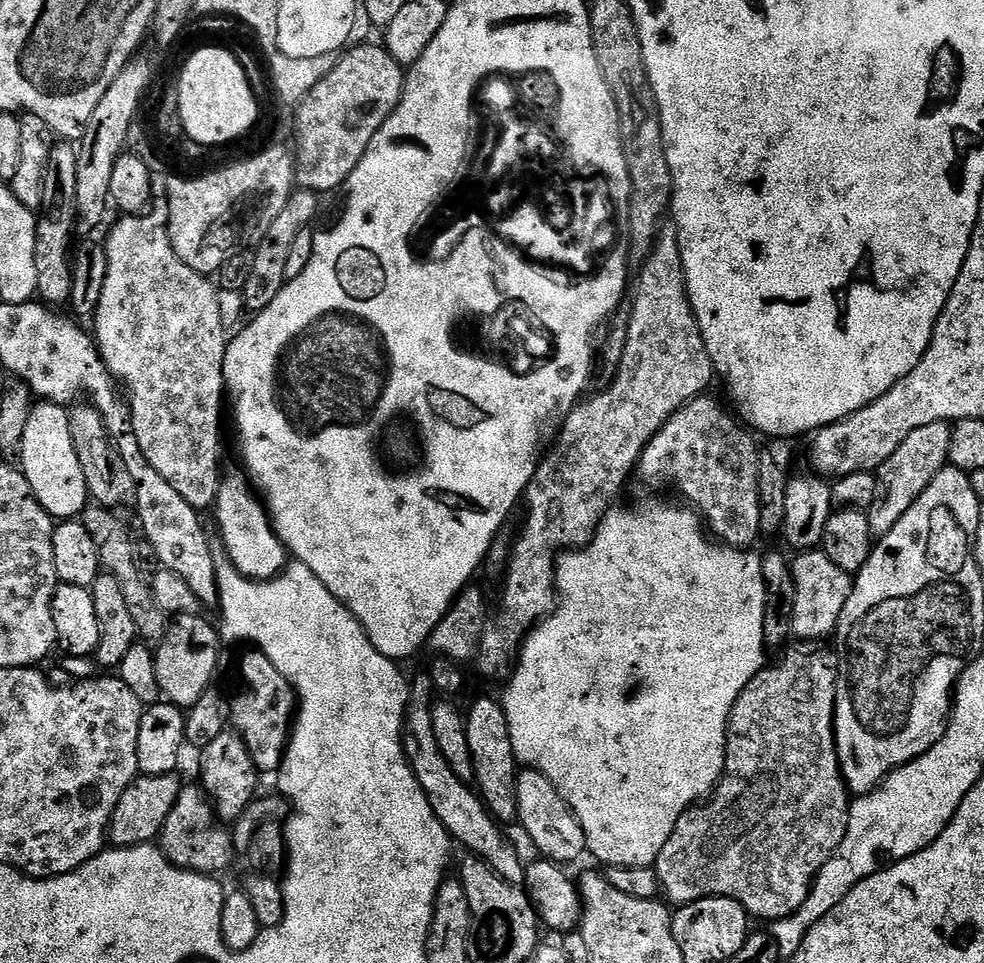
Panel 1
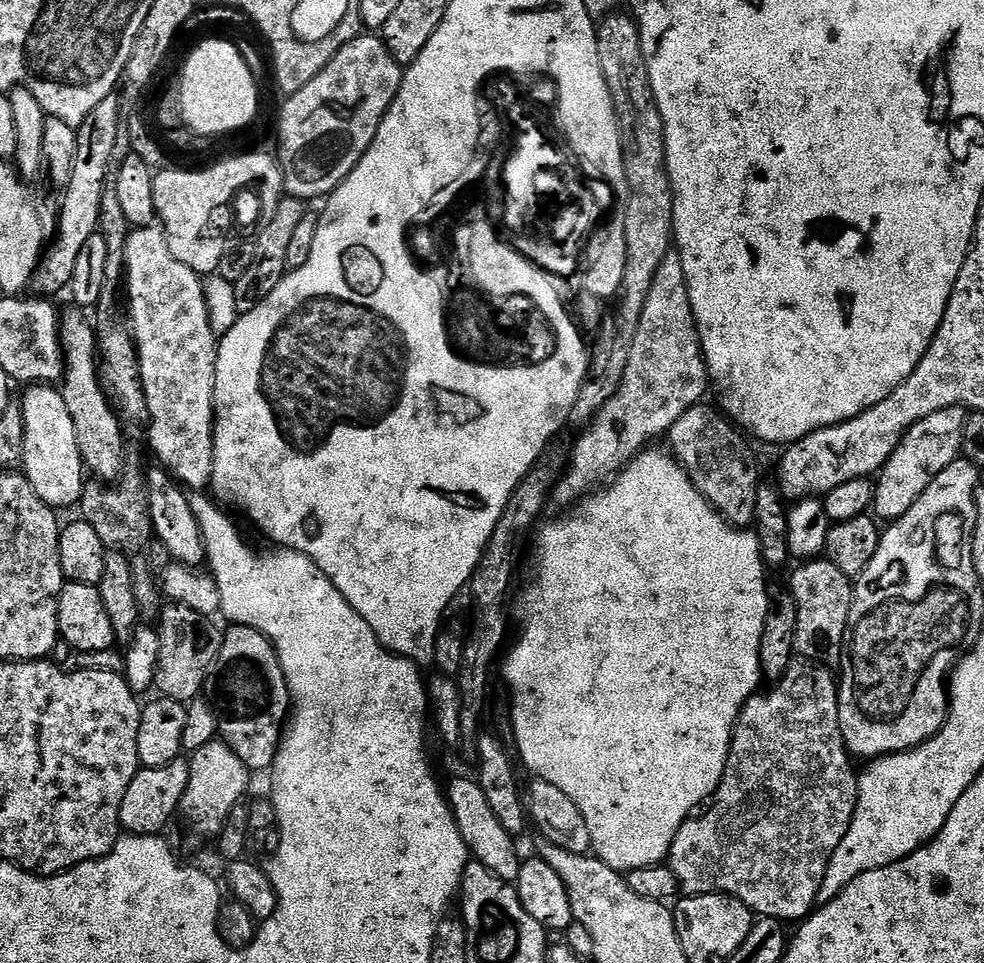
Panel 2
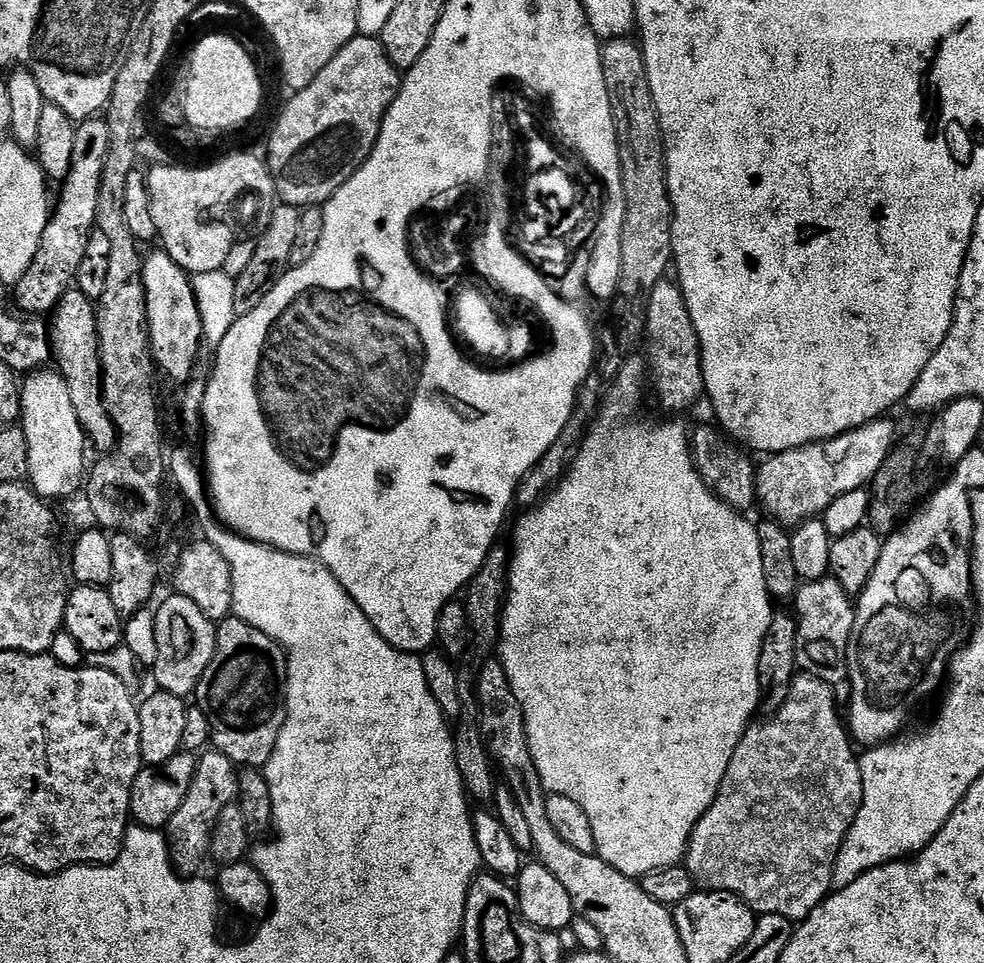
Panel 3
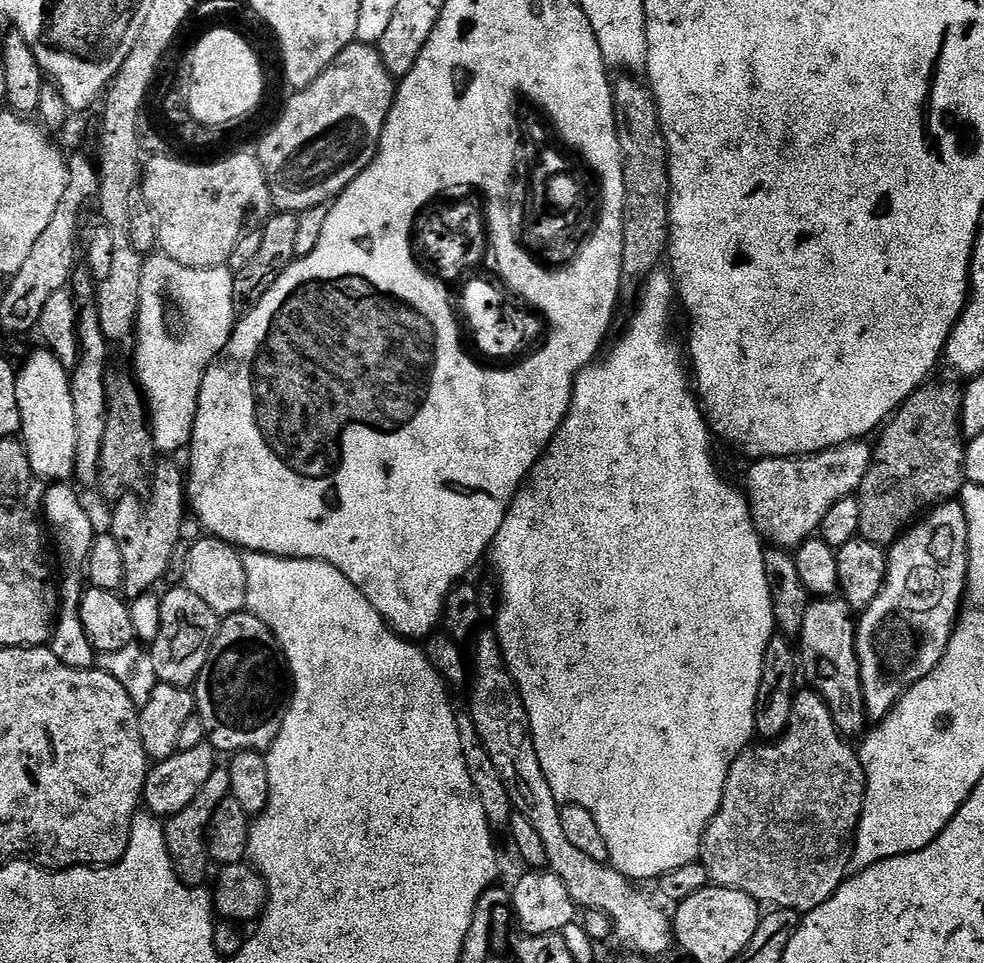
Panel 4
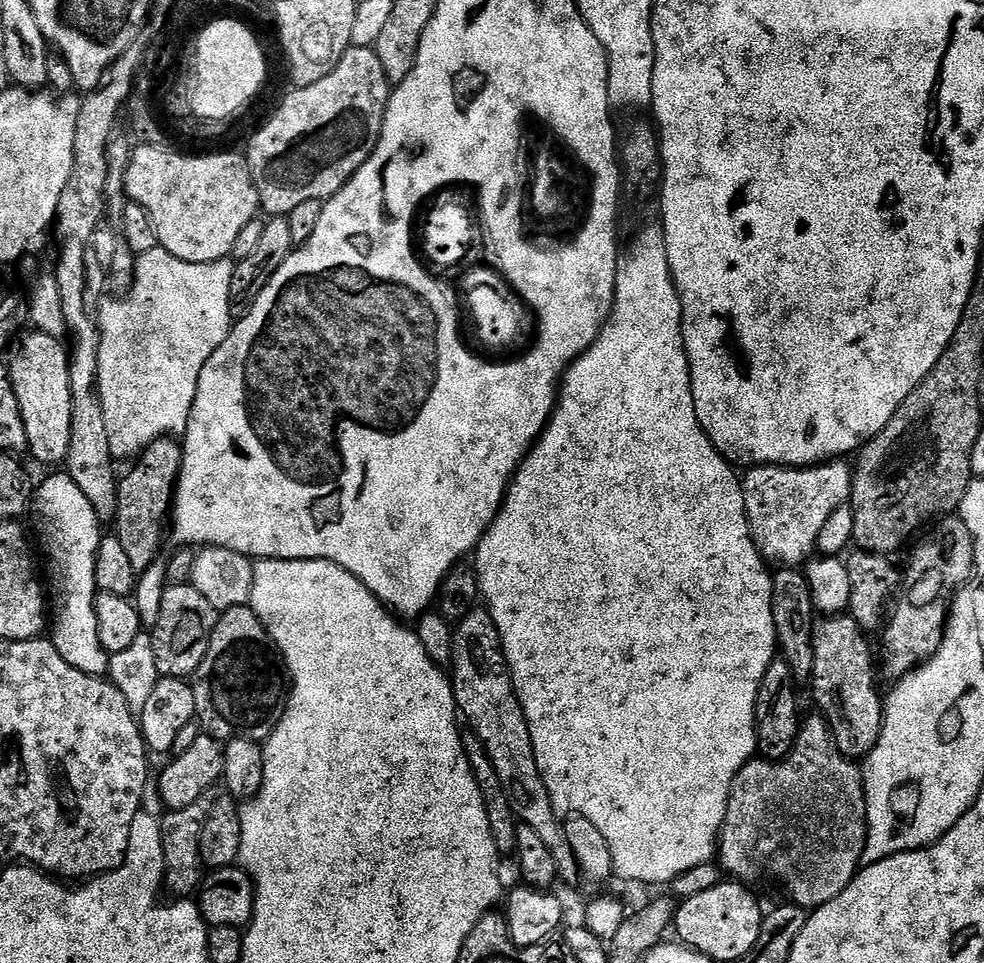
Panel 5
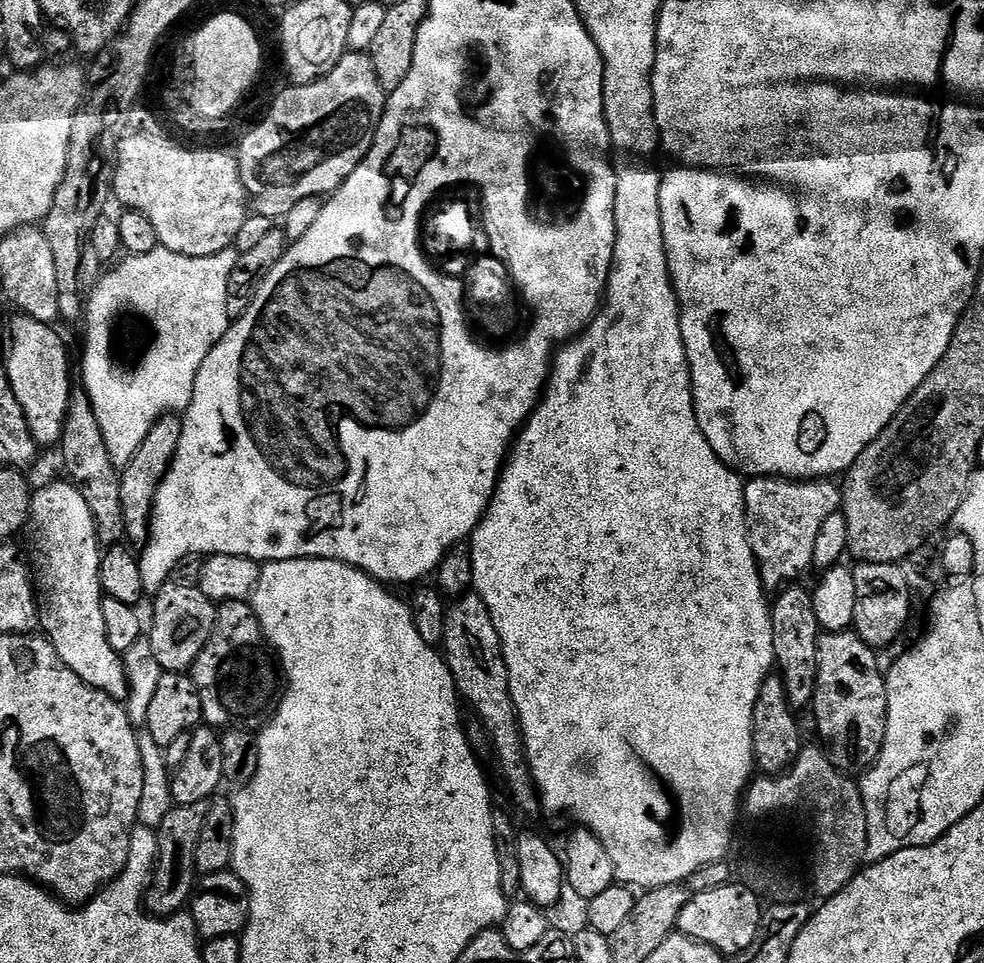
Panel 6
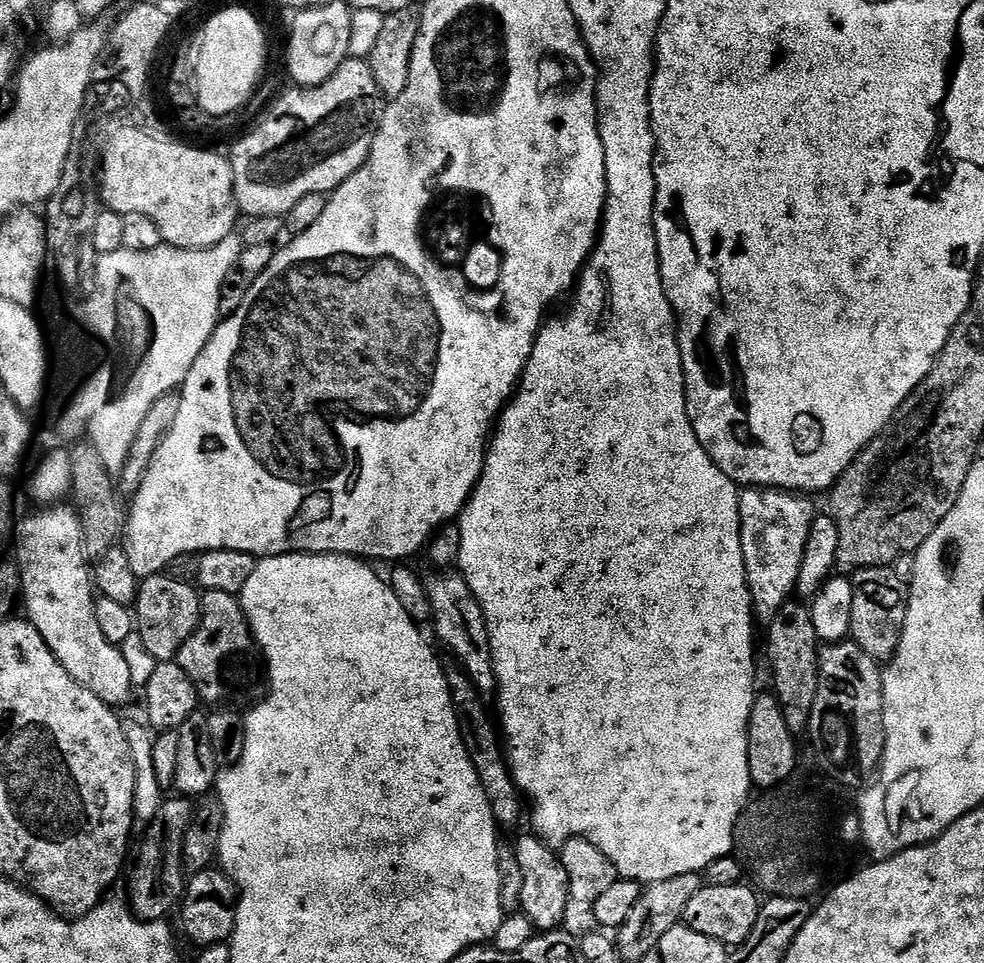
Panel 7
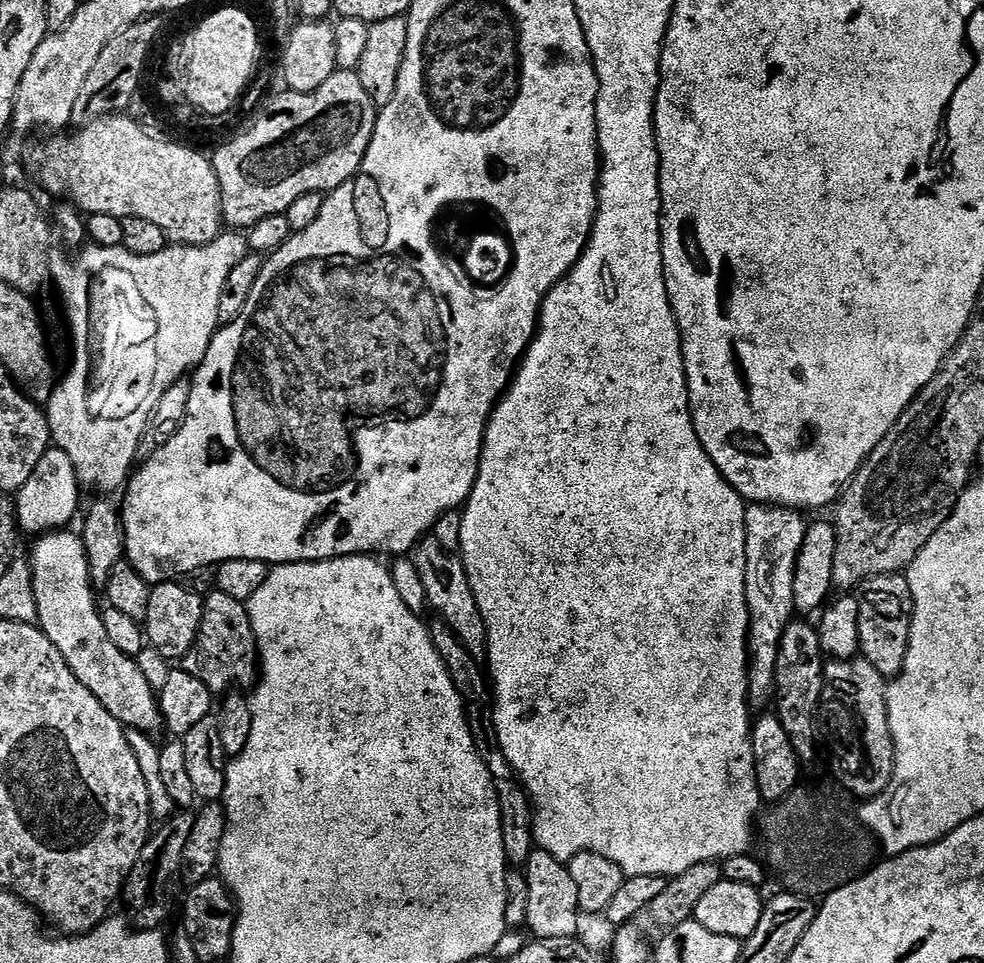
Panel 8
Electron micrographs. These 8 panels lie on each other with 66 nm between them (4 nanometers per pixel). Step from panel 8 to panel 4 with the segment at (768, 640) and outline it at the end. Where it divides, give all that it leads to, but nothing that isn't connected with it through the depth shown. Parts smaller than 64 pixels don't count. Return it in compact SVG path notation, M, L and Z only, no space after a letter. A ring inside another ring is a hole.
M851 440L837 448L825 452L815 452L813 456L779 456L769 460L753 460L748 468L748 488L746 495L750 514L757 532L769 545L795 550L806 541L813 539L822 526L822 518L834 507L834 502L842 502L842 498L859 493L862 478L866 478L866 470L872 465L871 443L864 440Z

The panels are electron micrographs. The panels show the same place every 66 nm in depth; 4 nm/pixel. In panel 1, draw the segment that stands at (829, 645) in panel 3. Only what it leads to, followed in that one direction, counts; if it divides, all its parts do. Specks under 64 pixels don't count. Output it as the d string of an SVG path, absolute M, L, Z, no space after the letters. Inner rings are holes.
M804 550L799 553L800 556L797 560L793 559L791 561L792 565L792 577L794 578L794 626L792 627L792 636L798 638L801 636L801 641L804 642L812 642L808 640L824 640L833 635L836 631L836 627L838 626L838 622L842 618L842 610L846 606L846 602L850 598L850 594L852 593L852 586L854 583L853 577L846 570L842 570L842 566L834 566L834 562L830 562L830 558L823 552L823 550Z

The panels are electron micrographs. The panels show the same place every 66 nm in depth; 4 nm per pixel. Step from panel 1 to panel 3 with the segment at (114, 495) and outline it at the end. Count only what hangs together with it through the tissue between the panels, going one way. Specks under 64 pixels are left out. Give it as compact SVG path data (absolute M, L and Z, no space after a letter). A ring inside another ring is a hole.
M73 288L60 299L49 323L49 340L53 365L65 380L74 412L85 437L101 451L100 453L111 452L116 446L116 428L105 412L104 400L101 398L96 309L93 301L86 298L80 289Z

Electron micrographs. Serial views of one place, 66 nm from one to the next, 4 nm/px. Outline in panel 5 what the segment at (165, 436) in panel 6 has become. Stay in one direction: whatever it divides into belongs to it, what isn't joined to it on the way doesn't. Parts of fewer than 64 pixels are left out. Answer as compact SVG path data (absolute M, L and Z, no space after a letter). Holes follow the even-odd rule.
M172 438L156 440L149 444L142 453L141 462L137 468L123 473L117 490L117 510L114 519L114 535L121 540L130 563L139 574L145 572L150 565L157 563L160 543L166 540L166 525L170 520L170 513L176 494L176 480L168 472L168 464L160 460L178 448L177 441Z

